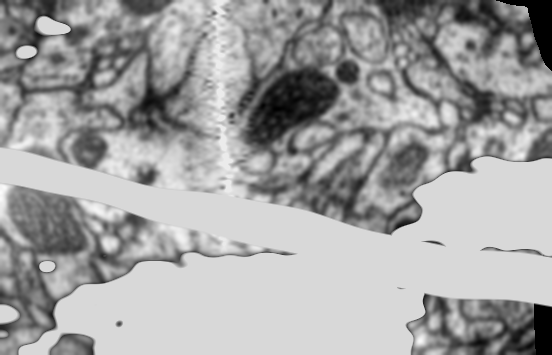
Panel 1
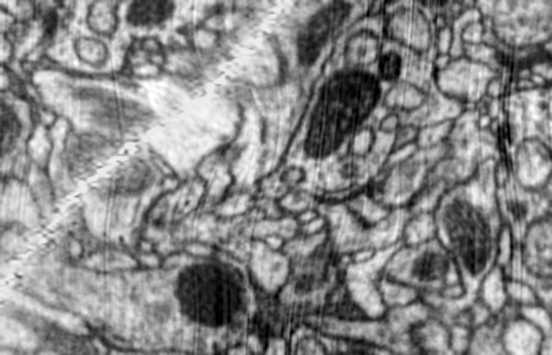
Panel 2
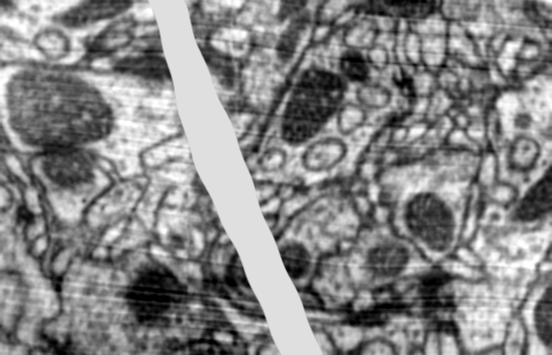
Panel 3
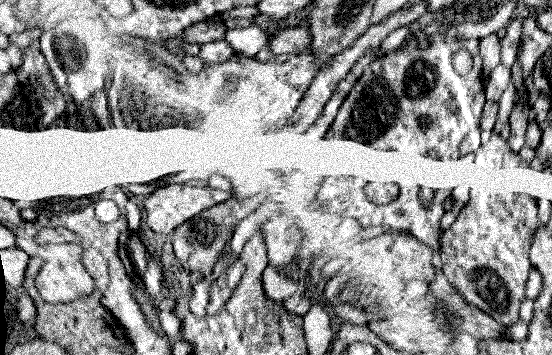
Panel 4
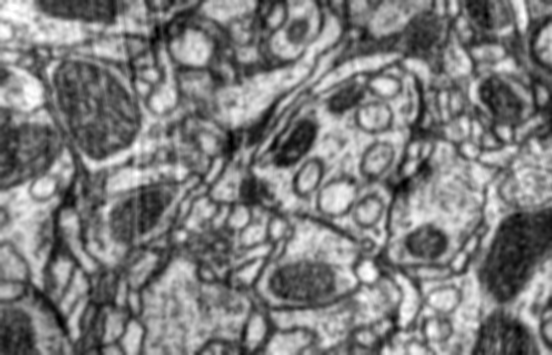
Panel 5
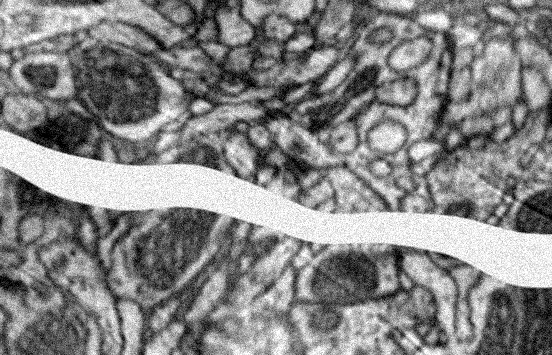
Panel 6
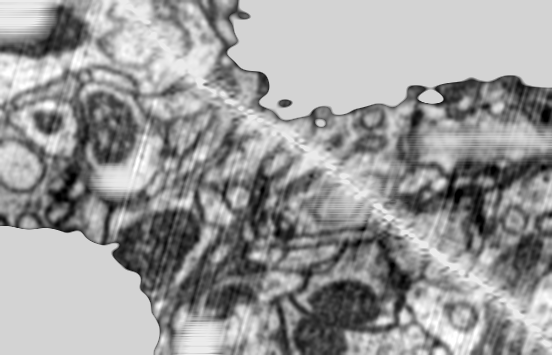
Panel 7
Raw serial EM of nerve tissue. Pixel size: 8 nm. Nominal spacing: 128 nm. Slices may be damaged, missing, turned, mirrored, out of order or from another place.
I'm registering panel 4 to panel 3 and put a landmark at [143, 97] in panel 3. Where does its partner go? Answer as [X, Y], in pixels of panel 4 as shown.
[233, 86]

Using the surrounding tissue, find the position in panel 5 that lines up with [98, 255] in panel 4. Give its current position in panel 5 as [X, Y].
[28, 237]

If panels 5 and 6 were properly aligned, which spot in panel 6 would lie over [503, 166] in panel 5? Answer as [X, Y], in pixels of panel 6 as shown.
[536, 138]

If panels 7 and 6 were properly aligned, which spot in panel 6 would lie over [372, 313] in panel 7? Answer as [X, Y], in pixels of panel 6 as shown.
[376, 284]

